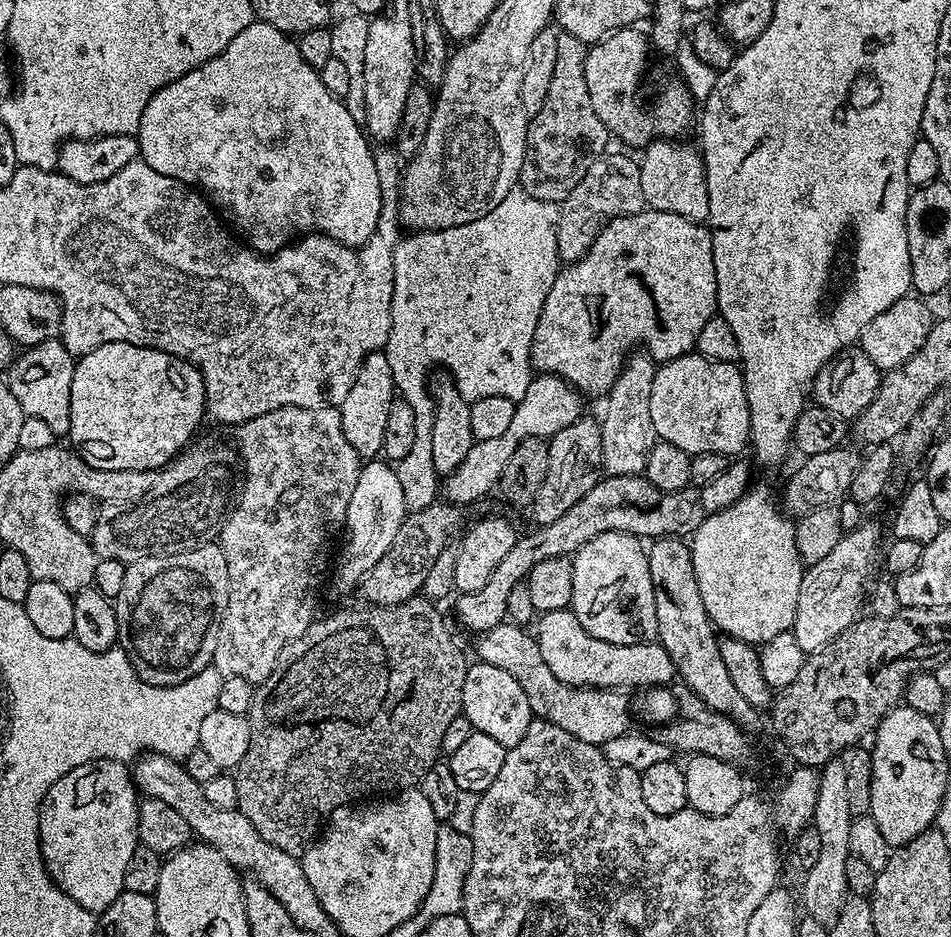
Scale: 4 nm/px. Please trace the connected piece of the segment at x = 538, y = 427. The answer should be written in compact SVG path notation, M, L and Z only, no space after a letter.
M540 374L532 379L526 390L526 398L519 400L516 405L510 430L504 431L502 438L486 438L473 443L470 454L466 454L455 471L443 479L443 499L449 505L472 503L490 488L495 489L499 485L502 469L523 440L529 440L531 436L550 438L558 434L558 430L581 419L580 396L575 391L577 389L560 374Z

